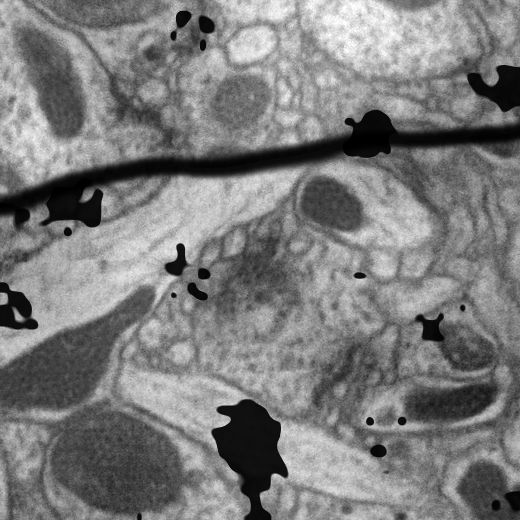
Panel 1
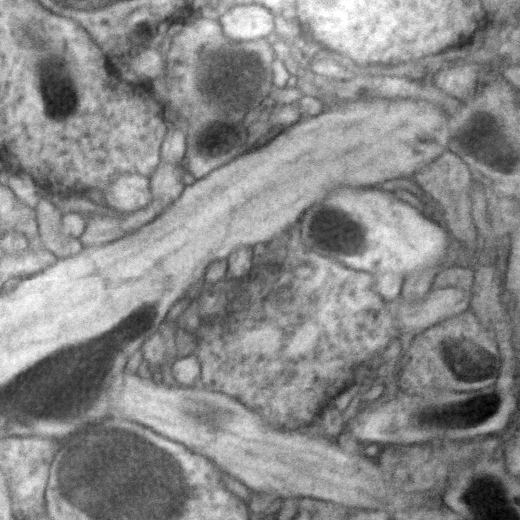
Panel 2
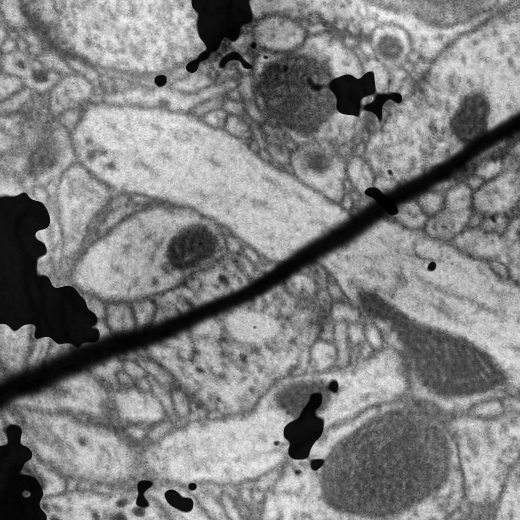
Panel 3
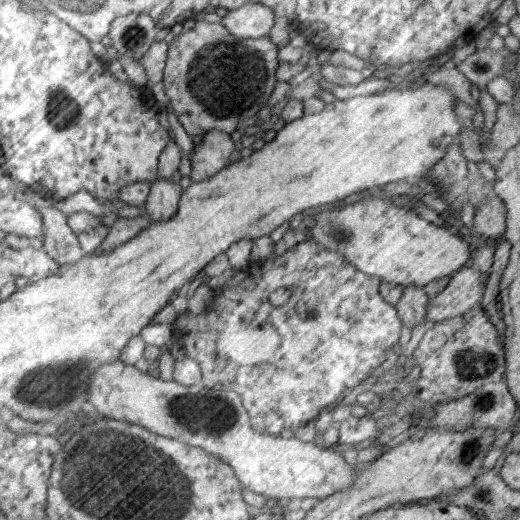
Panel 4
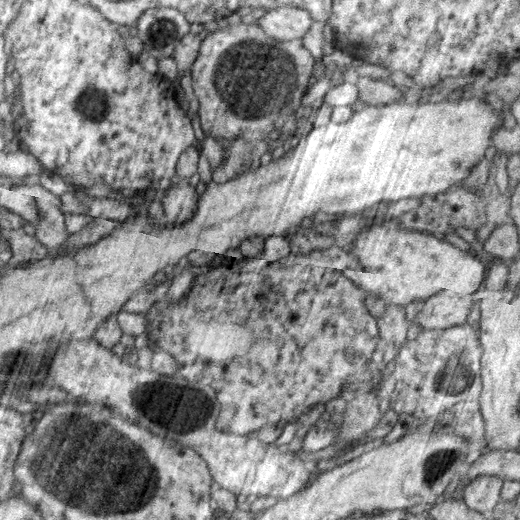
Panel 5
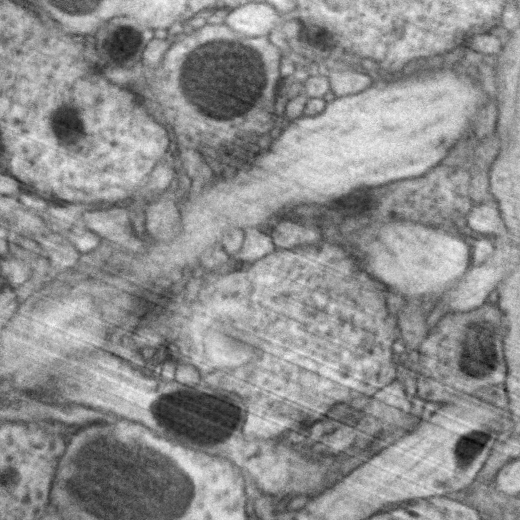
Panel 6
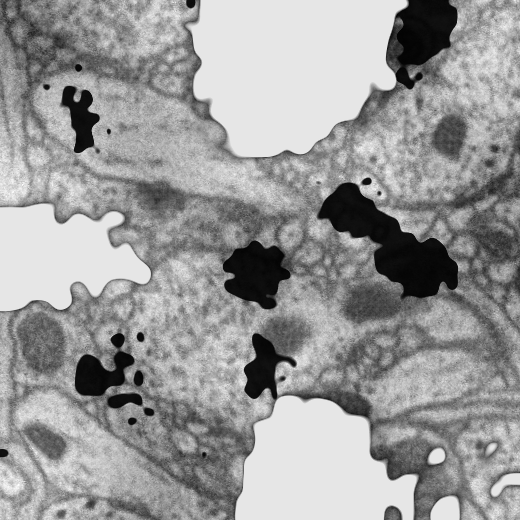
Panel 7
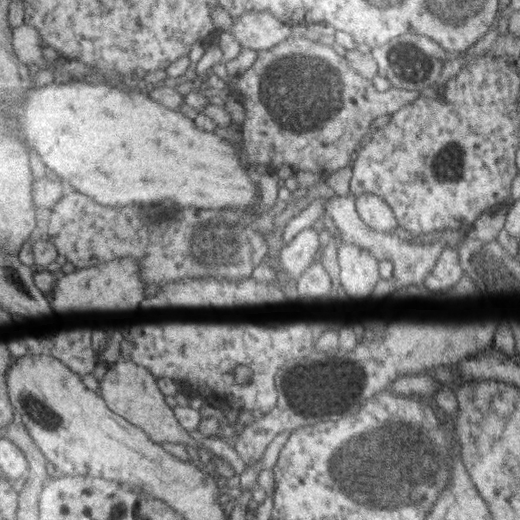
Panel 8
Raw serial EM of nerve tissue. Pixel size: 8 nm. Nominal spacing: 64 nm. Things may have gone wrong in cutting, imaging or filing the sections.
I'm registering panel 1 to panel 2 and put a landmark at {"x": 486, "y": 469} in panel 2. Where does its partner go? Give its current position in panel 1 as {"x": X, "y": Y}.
{"x": 484, "y": 458}

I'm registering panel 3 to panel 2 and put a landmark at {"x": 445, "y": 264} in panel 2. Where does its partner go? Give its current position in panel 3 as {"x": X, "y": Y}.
{"x": 89, "y": 289}

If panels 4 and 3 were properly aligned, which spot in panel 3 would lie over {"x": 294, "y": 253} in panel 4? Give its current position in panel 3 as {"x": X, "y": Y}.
{"x": 235, "y": 269}

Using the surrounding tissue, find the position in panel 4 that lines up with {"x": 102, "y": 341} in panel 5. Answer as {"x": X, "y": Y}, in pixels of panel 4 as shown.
{"x": 124, "y": 356}

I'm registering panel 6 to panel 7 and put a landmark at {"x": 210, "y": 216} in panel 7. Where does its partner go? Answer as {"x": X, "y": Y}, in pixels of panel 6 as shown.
{"x": 309, "y": 216}

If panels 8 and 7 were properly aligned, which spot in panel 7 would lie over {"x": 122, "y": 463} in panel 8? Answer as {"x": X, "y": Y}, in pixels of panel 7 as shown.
{"x": 124, "y": 485}

